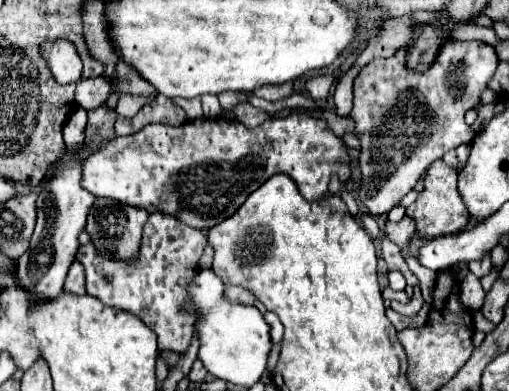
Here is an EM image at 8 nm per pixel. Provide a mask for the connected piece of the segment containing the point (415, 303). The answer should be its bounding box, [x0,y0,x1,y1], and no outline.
[394,286,422,316]

